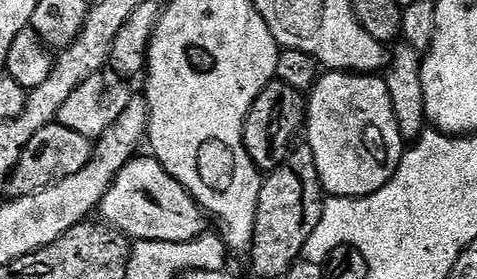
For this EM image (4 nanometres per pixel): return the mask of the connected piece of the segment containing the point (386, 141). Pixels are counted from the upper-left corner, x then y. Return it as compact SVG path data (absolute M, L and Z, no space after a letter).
M328 71L306 97L306 143L314 155L325 194L334 197L374 195L398 171L406 142L394 119L388 82L380 75Z

